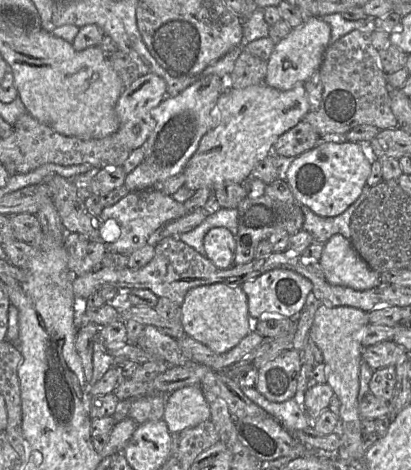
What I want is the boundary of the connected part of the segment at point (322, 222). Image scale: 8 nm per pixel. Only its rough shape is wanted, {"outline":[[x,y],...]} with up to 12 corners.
{"outline":[[365,185],[358,199],[335,217],[321,217],[299,205],[302,230],[325,244],[336,234],[350,240],[351,217],[368,197]]}

